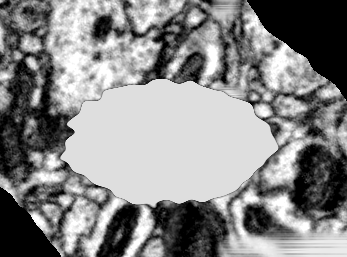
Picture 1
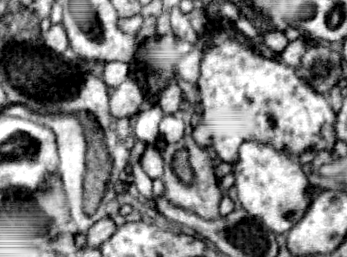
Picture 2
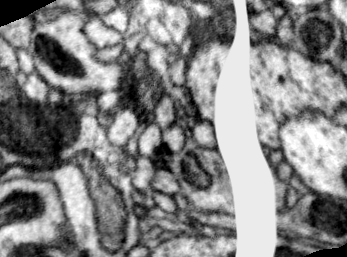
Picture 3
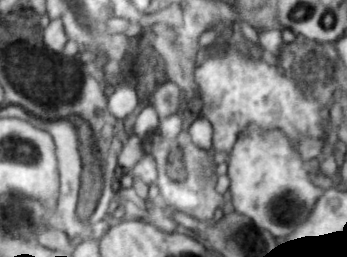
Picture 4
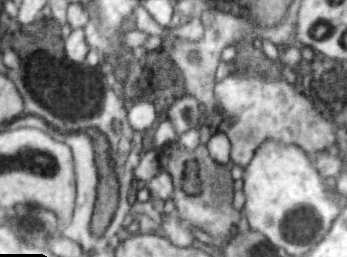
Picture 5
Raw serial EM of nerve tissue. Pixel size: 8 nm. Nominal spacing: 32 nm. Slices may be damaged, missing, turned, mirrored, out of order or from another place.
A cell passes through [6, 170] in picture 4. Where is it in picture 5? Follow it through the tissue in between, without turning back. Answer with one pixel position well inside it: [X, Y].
[25, 167]

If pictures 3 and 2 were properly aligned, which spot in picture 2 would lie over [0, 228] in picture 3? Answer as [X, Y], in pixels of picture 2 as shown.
[0, 164]

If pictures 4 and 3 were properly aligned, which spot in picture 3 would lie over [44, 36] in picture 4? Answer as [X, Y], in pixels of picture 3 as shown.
[25, 91]

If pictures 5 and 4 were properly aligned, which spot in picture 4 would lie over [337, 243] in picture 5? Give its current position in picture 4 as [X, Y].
[322, 224]

